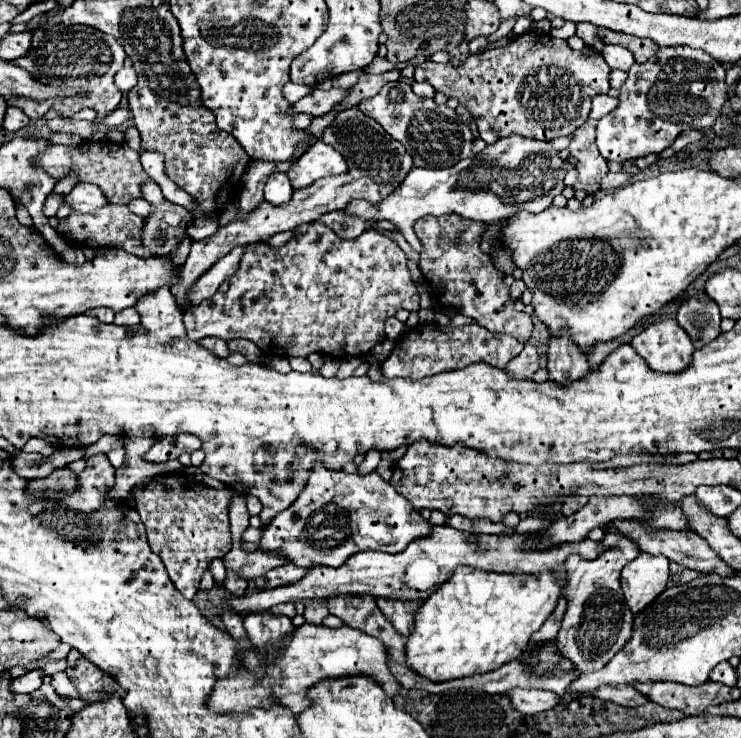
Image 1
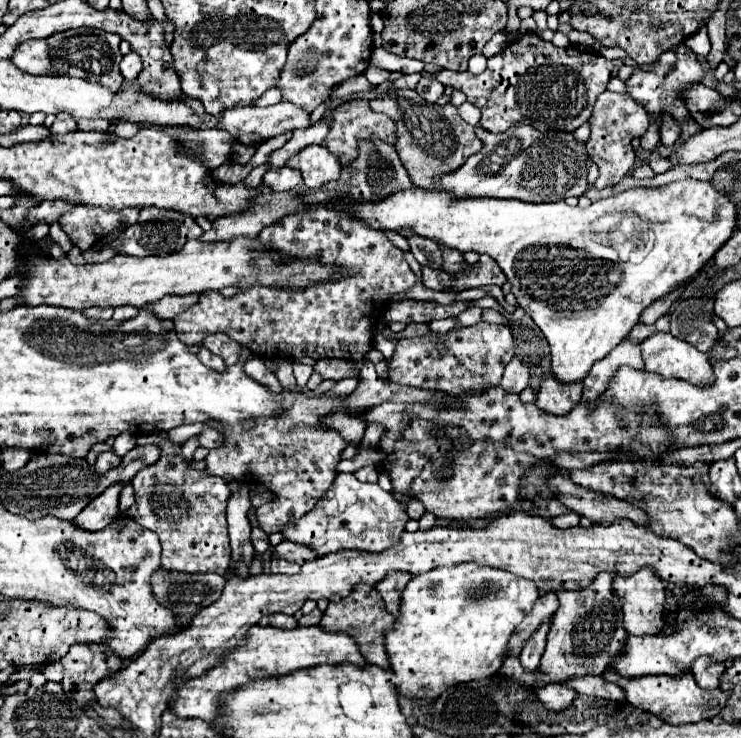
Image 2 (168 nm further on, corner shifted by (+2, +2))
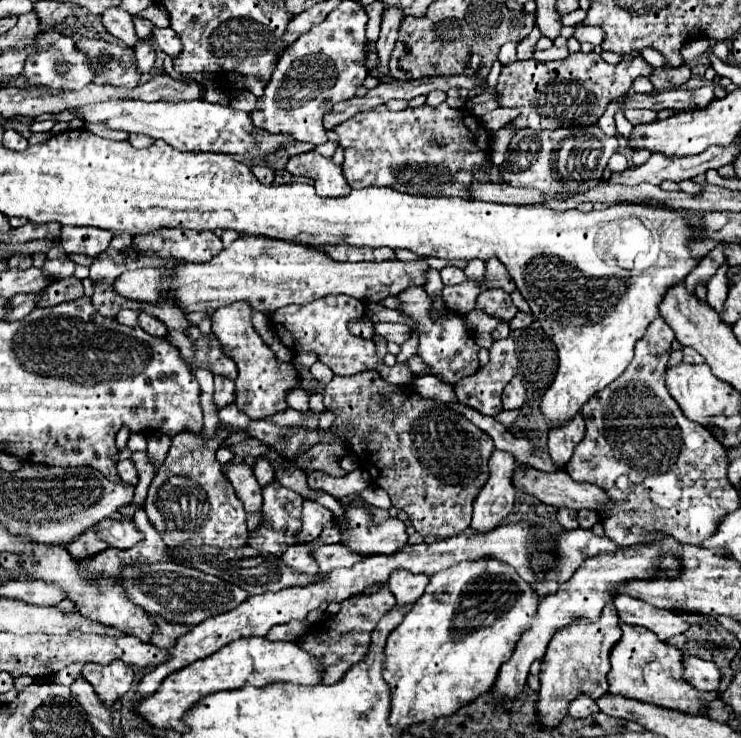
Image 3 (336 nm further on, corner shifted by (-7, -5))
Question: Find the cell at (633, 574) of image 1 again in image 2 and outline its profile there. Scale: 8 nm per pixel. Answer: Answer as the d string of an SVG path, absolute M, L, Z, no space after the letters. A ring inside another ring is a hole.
M640 569L630 577L616 577L612 583L612 589L616 591L622 603L624 627L630 635L654 635L654 631L662 631L662 627L666 625L662 623L666 595L664 595L664 583L654 575L654 571Z

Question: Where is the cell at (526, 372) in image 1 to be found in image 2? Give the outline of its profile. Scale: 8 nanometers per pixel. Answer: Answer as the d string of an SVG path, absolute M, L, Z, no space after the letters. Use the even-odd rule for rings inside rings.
M514 357L508 365L506 365L506 371L502 375L502 381L500 381L500 387L504 391L510 391L510 393L520 393L528 387L528 381L530 381L530 373L528 373L528 367L522 365L522 361L518 357Z

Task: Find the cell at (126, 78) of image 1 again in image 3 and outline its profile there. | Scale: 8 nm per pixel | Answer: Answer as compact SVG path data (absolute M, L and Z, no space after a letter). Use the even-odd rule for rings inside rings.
M139 42L135 46L135 64L137 64L137 70L141 74L149 74L151 68L153 68L153 62L155 62L155 52L153 52L151 42Z

